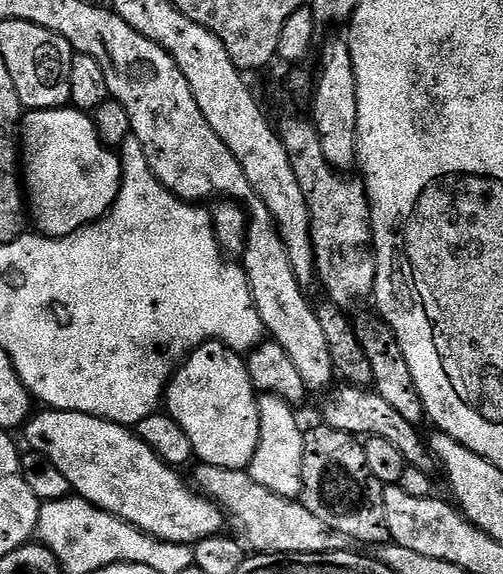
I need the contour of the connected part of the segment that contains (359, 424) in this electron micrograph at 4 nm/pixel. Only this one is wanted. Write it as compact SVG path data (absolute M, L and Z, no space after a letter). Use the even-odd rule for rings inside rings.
M341 386L333 389L334 397L322 408L322 416L325 427L335 428L341 432L348 432L352 436L359 438L369 438L379 436L387 442L392 442L400 454L404 454L407 465L416 470L424 470L433 473L436 468L436 461L430 445L418 431L419 425L407 422L392 405L380 398L380 394L370 388L356 388L353 386ZM338 388L338 389L337 389Z

